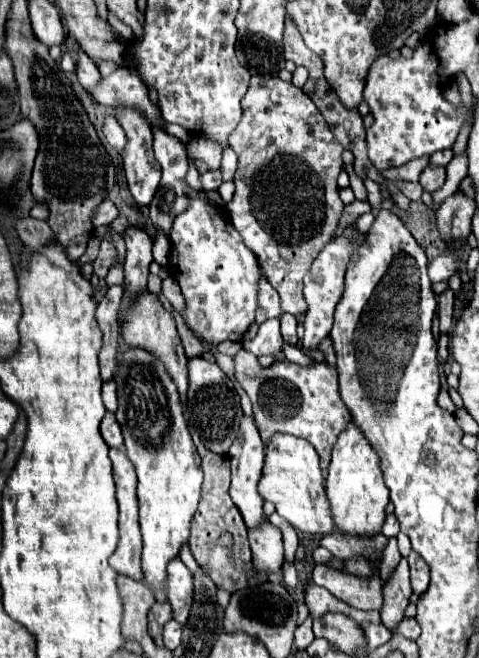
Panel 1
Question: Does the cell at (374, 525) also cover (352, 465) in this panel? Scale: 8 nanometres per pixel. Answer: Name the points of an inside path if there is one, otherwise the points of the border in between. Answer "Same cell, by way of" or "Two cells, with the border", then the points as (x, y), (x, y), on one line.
Same cell, by way of (374, 517), (346, 476)

